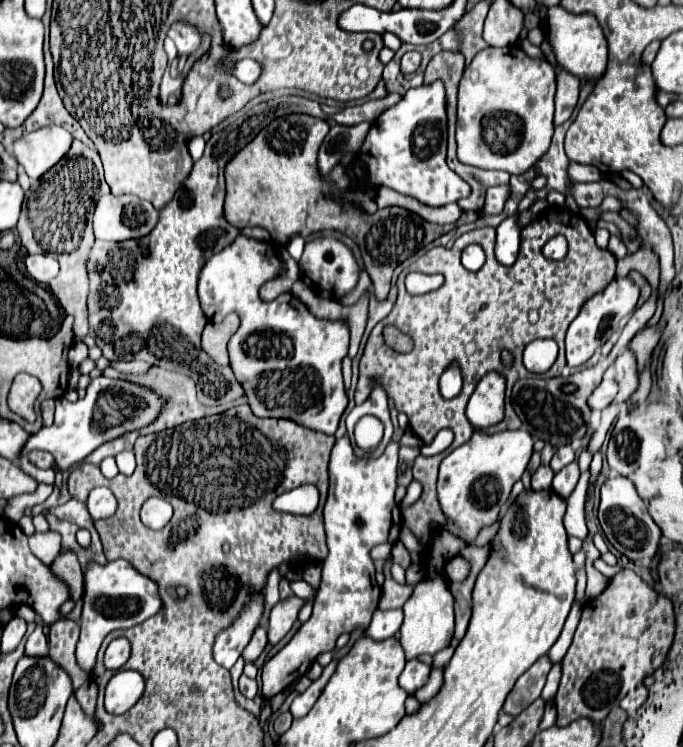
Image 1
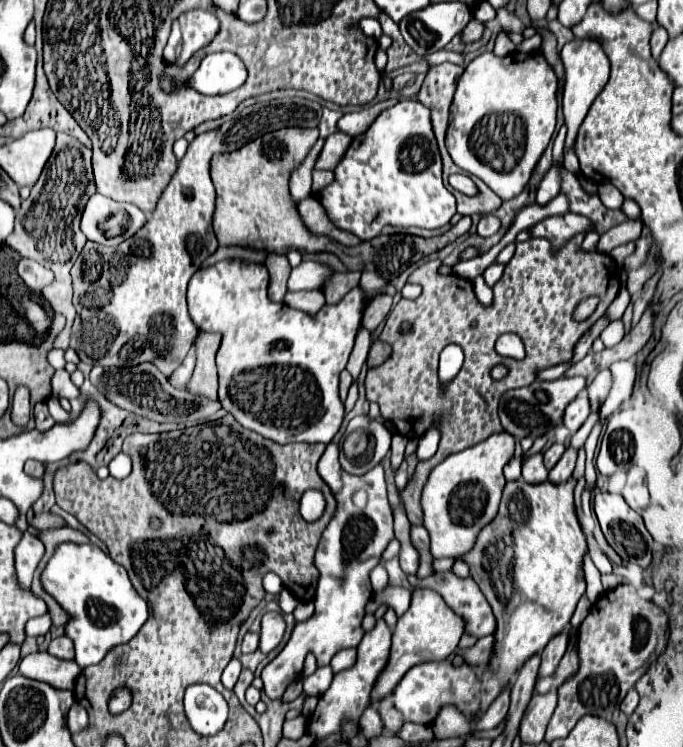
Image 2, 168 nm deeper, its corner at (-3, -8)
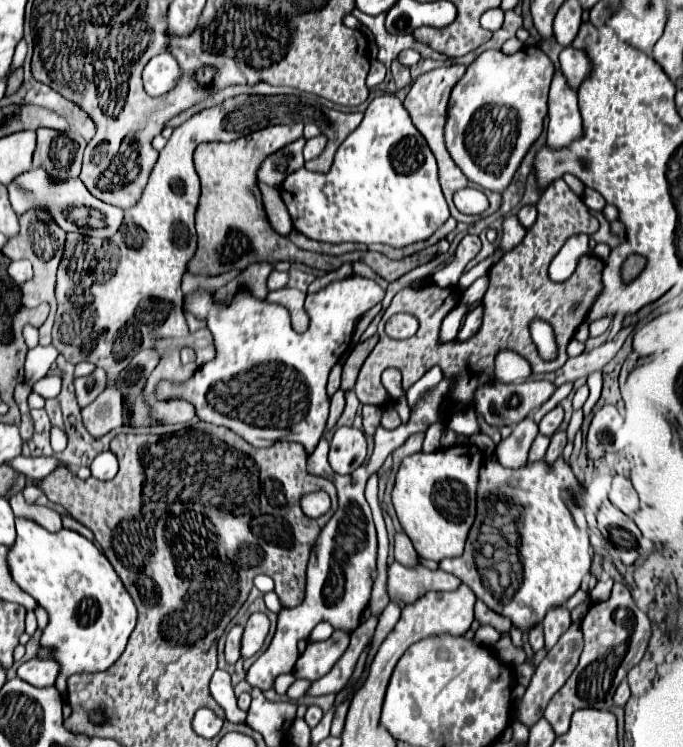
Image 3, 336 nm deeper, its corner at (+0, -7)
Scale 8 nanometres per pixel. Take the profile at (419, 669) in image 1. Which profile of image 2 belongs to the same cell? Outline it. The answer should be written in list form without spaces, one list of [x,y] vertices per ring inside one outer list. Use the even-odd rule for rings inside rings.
[[[423,662],[413,666],[401,682],[395,686],[395,708],[403,714],[405,722],[431,724],[443,704],[455,704],[463,714],[471,714],[471,706],[477,706],[477,682],[479,670],[469,666],[455,668],[451,662]]]

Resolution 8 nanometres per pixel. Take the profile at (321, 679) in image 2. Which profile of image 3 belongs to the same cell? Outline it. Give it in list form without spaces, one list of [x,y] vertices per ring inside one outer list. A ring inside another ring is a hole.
[[[296,679],[296,681],[290,685],[290,689],[286,691],[286,695],[288,695],[292,701],[298,701],[298,699],[306,693],[308,687],[310,687],[310,681],[306,681],[306,679]]]

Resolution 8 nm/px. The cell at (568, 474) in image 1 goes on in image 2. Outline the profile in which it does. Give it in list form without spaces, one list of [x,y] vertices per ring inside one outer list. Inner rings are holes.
[[[567,448],[561,462],[557,462],[557,466],[549,472],[549,482],[553,484],[567,482],[575,470],[575,460],[577,460],[577,452],[573,448]]]

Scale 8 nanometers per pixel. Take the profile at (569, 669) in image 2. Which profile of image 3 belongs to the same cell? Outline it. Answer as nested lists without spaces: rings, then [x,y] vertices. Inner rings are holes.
[[[572,623],[572,625],[568,627],[568,631],[560,635],[558,643],[548,651],[548,655],[542,659],[542,663],[536,667],[536,671],[534,671],[534,675],[532,675],[528,687],[526,687],[526,693],[524,693],[524,697],[522,697],[522,701],[520,701],[518,709],[516,709],[518,719],[520,719],[526,727],[534,725],[534,723],[542,717],[542,713],[544,713],[544,709],[546,709],[550,697],[560,689],[562,683],[566,683],[566,679],[570,677],[570,673],[572,673],[574,667],[578,665],[580,653],[582,653],[582,629],[580,629],[580,625]]]

